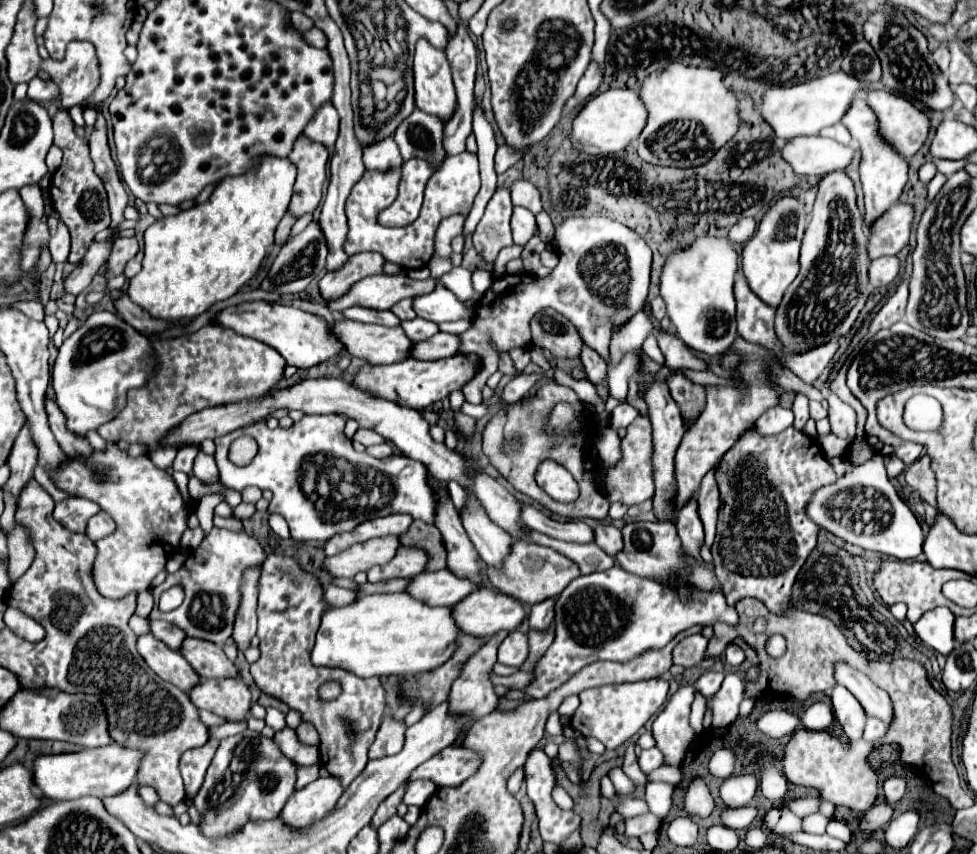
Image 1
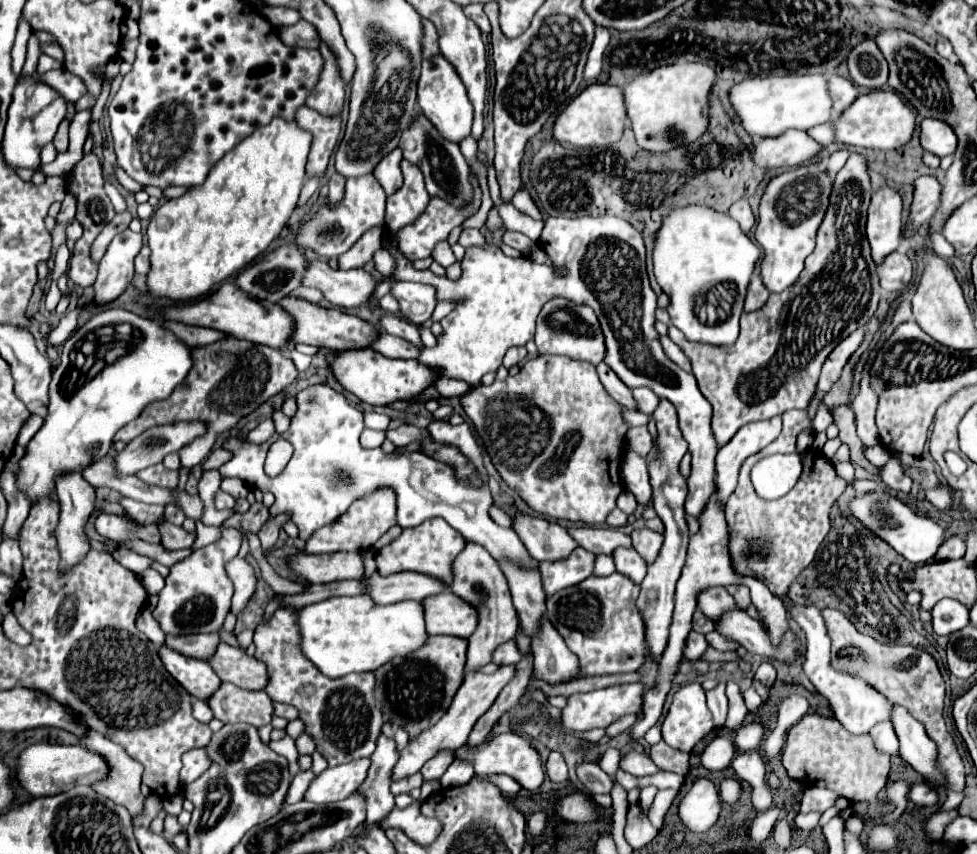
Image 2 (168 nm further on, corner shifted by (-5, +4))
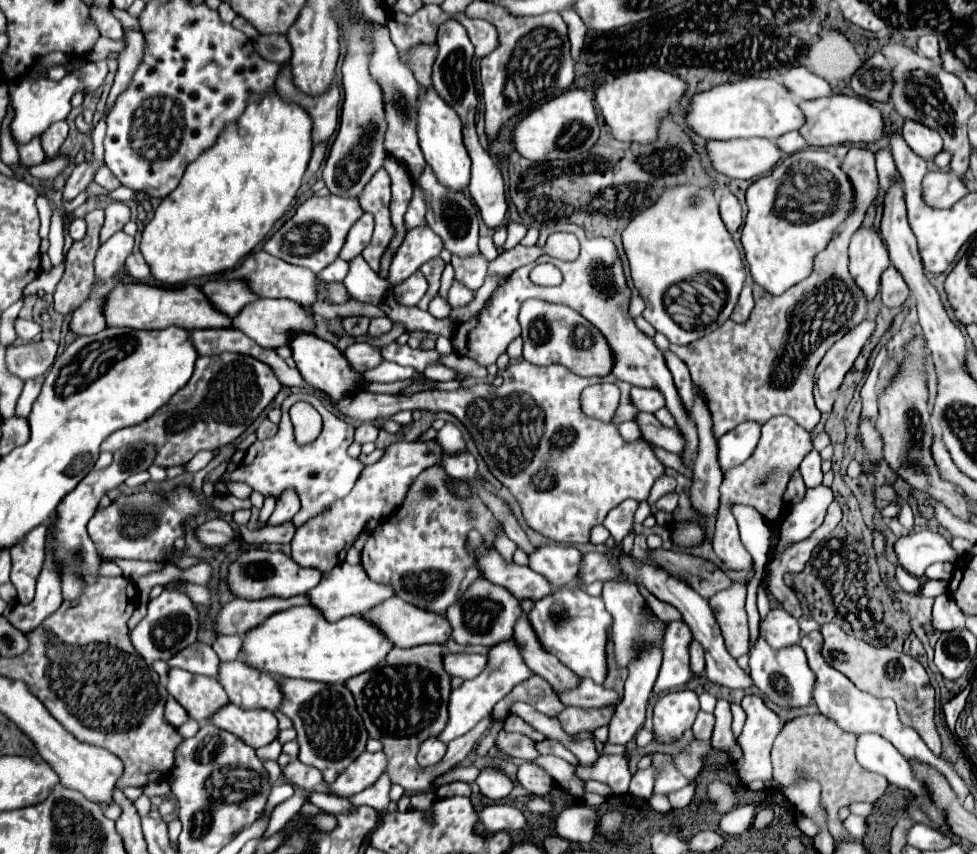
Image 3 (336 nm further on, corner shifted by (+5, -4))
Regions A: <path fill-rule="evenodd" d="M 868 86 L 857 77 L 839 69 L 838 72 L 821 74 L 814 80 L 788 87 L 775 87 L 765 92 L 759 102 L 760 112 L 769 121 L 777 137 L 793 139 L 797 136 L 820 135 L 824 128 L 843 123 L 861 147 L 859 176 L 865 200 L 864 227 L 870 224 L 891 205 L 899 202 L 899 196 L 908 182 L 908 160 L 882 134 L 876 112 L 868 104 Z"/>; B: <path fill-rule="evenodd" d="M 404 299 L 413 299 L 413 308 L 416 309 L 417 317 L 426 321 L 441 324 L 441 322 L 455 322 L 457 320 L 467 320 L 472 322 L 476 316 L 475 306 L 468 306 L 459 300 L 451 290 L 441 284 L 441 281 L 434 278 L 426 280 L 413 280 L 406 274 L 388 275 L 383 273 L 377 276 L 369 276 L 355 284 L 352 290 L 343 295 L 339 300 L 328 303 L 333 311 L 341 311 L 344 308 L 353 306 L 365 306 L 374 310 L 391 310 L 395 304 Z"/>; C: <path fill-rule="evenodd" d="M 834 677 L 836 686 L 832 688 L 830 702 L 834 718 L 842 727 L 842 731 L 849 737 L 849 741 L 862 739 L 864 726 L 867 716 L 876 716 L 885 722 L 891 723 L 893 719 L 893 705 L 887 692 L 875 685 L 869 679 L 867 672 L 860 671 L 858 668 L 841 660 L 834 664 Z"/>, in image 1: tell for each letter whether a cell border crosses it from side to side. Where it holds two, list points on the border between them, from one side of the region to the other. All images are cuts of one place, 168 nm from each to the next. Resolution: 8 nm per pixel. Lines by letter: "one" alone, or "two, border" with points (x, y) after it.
A: two, border (864, 93), (860, 93), (853, 100), (851, 106), (840, 119), (841, 122)
B: two, border (437, 280), (435, 287), (430, 292), (417, 295), (413, 299)
C: two, border (836, 685), (840, 684), (843, 686), (857, 700), (867, 715)

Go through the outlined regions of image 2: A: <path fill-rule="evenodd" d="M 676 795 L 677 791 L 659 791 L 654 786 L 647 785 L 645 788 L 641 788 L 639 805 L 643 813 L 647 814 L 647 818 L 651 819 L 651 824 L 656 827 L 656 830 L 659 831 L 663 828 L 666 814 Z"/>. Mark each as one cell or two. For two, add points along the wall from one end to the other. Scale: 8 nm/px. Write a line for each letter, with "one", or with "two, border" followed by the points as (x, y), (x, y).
A: two, border (658, 790), (647, 809), (647, 813)

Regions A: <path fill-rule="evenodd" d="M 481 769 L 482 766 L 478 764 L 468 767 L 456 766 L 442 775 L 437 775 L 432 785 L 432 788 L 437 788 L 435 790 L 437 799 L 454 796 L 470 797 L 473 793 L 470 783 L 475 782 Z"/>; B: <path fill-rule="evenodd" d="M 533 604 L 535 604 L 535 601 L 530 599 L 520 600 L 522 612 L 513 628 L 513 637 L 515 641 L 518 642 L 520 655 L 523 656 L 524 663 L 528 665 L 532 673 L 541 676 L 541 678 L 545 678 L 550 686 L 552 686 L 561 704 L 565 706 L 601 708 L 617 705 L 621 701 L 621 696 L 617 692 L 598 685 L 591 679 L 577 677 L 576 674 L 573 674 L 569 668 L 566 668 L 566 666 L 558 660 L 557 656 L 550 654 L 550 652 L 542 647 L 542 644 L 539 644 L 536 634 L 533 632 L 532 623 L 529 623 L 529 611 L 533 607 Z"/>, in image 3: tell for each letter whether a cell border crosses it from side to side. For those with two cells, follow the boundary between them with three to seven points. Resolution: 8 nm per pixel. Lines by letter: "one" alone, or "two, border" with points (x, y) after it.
A: two, border (469, 783), (457, 780), (440, 785), (437, 788)
B: two, border (579, 677), (578, 682), (573, 687), (555, 692)

